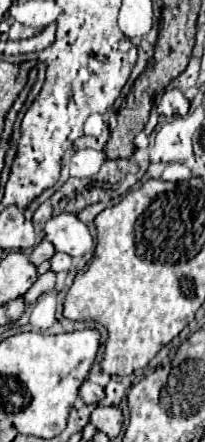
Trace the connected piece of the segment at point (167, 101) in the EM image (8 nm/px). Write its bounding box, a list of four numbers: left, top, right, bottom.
[157,88,189,118]

